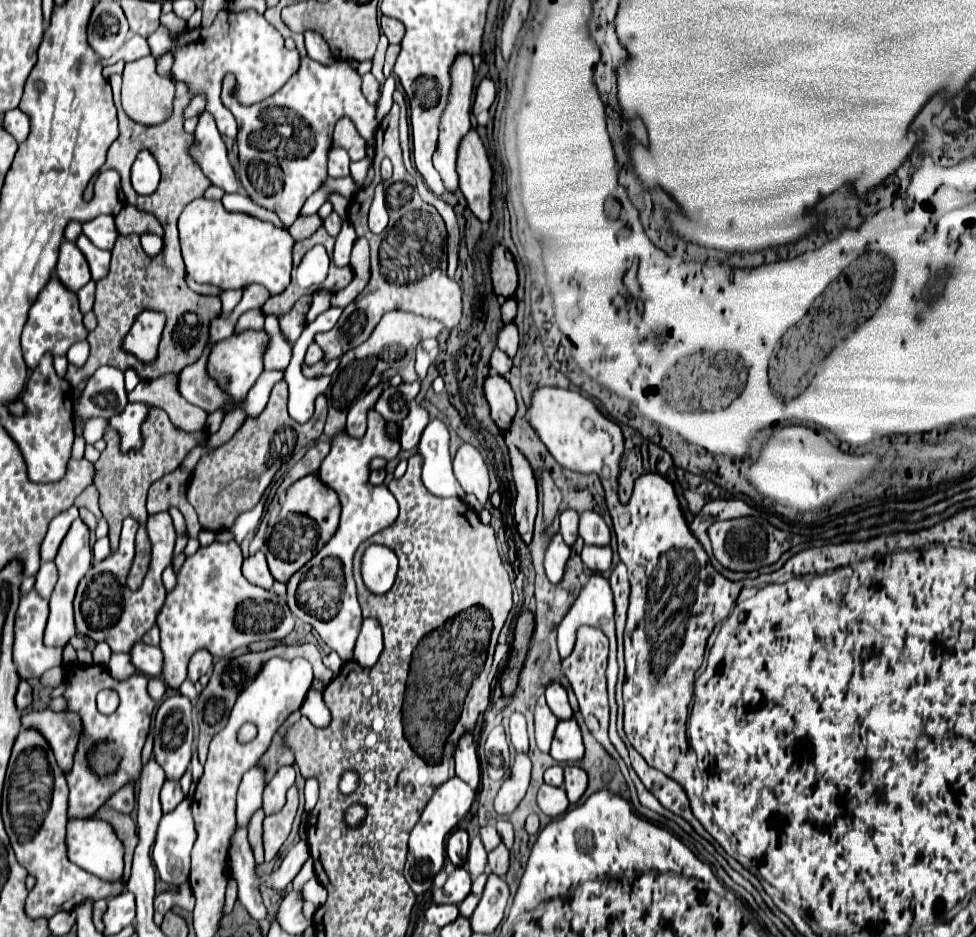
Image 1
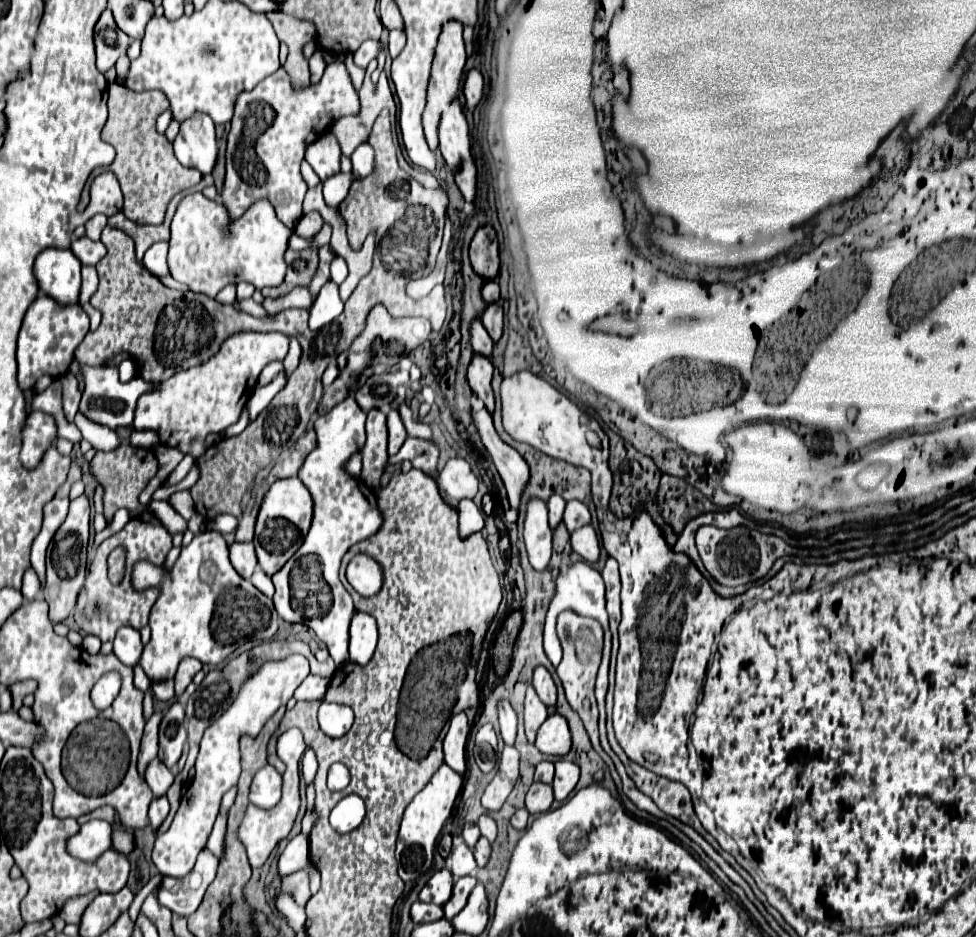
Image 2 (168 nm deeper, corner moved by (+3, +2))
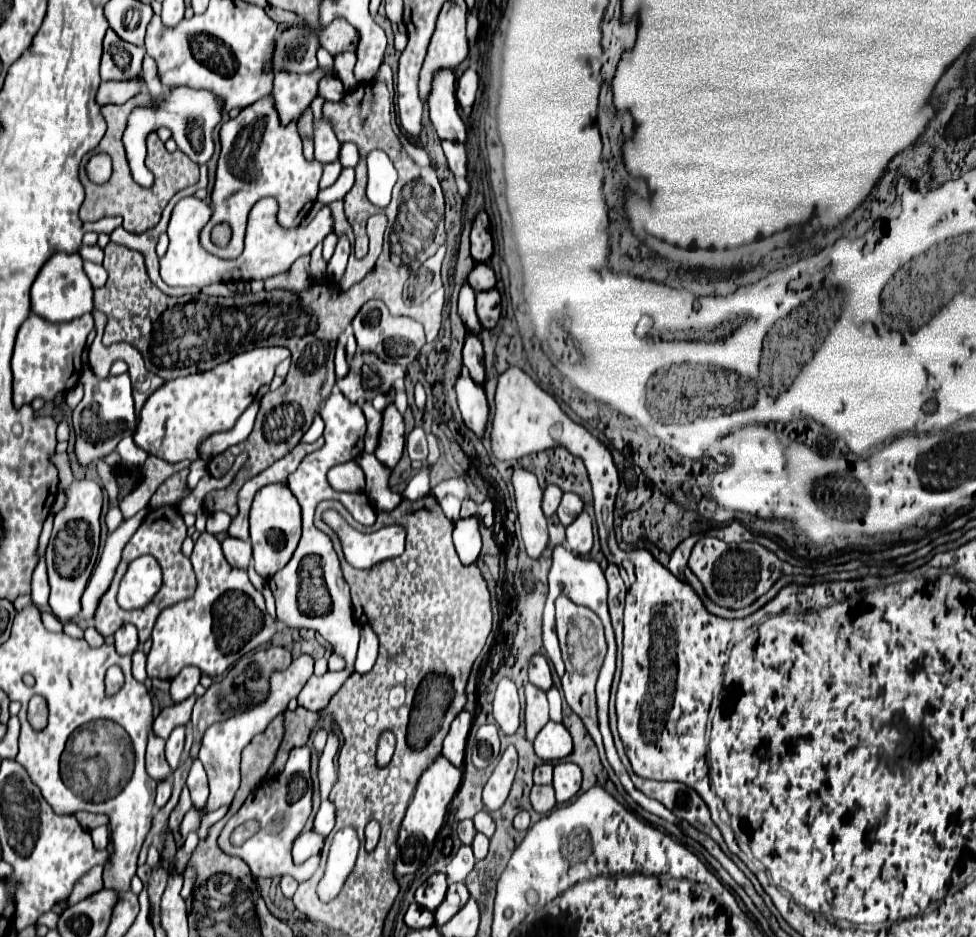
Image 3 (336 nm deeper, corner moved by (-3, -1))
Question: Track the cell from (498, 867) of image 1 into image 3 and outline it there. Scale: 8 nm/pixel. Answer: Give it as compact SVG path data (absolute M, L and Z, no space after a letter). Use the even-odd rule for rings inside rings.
M478 833L478 835L474 837L472 849L474 849L476 859L484 859L484 857L488 855L488 837L486 837L486 835L482 835L482 833Z

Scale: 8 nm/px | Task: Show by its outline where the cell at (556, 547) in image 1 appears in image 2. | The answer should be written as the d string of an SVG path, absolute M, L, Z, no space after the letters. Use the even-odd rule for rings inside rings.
M530 498L524 520L524 544L534 570L544 570L552 554L552 528L546 518L546 502Z

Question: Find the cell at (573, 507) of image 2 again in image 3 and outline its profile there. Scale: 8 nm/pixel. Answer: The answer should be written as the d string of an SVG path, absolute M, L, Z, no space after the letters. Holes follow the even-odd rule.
M564 493L562 503L560 503L556 515L560 517L562 525L566 527L566 525L572 523L574 517L578 517L582 511L584 511L584 503L582 503L582 499L580 499L576 493Z

